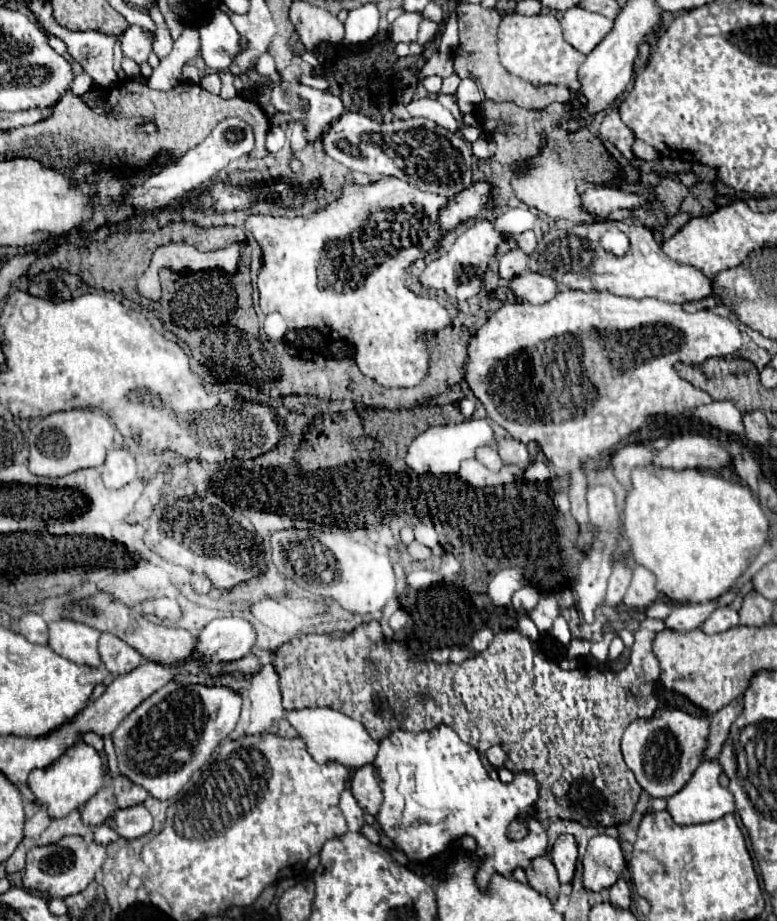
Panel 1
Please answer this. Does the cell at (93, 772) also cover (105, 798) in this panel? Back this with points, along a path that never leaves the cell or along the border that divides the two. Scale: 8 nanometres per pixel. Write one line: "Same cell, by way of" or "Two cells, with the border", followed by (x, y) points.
Two cells, with the border (80, 809), (81, 806), (83, 806), (83, 804), (87, 802), (87, 800), (89, 800), (89, 798), (92, 798), (105, 785), (106, 777), (109, 776)

